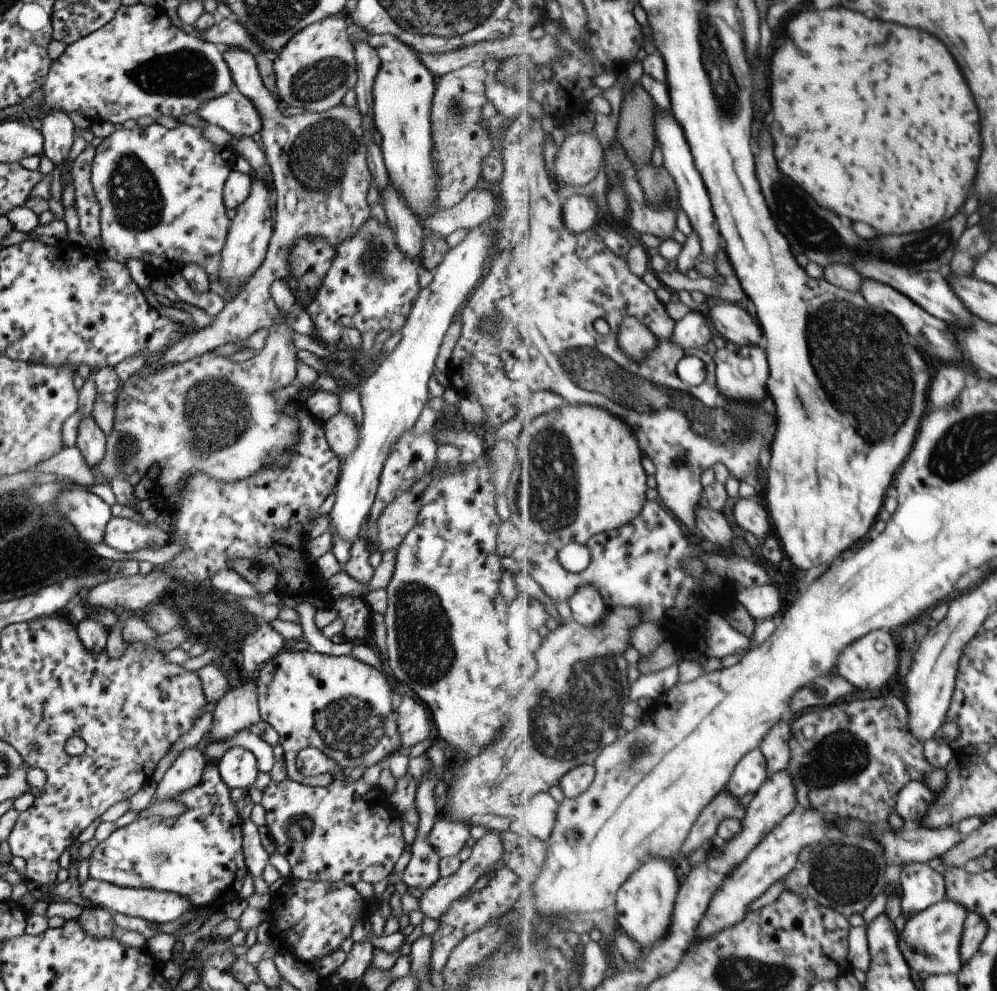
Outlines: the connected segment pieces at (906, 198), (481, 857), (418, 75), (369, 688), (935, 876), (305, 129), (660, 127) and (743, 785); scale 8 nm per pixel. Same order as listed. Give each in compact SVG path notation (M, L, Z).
M831 8L825 12L819 10L805 10L799 16L795 16L787 26L787 40L773 56L771 74L775 74L775 88L773 94L773 108L775 108L775 120L773 120L773 136L777 144L777 160L781 170L791 176L797 184L803 188L809 188L809 194L827 210L833 210L839 216L849 216L855 222L867 222L871 224L879 234L909 234L927 230L935 224L953 218L967 202L969 190L975 184L977 166L981 158L981 116L979 108L975 104L973 92L963 78L963 72L959 64L955 62L949 48L933 34L907 28L895 22L885 20L871 20L861 12L847 10L847 8Z
M494 831L485 833L475 842L470 842L471 853L466 861L460 862L457 870L450 876L437 879L437 882L426 888L420 893L415 893L420 899L419 911L425 917L439 919L440 916L448 909L448 906L461 897L465 891L475 888L477 885L489 880L495 870L500 867L500 858L502 857L502 842Z
M369 35L365 37L367 44L375 49L380 57L380 65L375 73L371 88L372 114L374 128L380 141L380 150L386 168L389 185L406 200L406 205L413 211L419 222L423 217L437 211L436 201L436 167L430 157L432 136L430 129L430 104L434 93L434 84L437 80L429 69L421 62L417 52L402 40L394 36Z
M312 649L285 651L264 662L256 676L257 706L261 720L267 722L278 734L289 780L310 786L325 786L323 778L307 778L297 770L295 757L307 747L318 748L326 757L335 761L343 772L363 765L365 768L381 761L389 753L401 751L400 736L395 724L395 699L399 688L387 671L378 671L359 662L350 655L333 656L317 653Z
M923 861L901 867L902 914L909 920L914 914L946 899L946 878Z
M222 46L219 48L231 73L235 88L251 101L261 117L262 129L258 133L263 146L265 146L264 155L269 167L269 180L276 196L273 210L273 232L263 262L240 288L238 295L224 303L223 308L213 317L211 325L196 329L196 331L181 337L180 341L172 344L155 362L156 365L180 363L189 360L194 356L203 354L205 351L212 351L221 344L244 341L255 330L269 328L273 325L285 324L299 334L312 336L313 322L304 308L295 306L286 315L282 315L274 306L273 299L269 296L269 286L271 286L273 280L285 280L288 277L288 252L290 246L299 241L301 237L319 237L334 248L341 239L351 237L353 233L356 233L364 220L369 217L370 206L367 205L367 190L369 190L371 175L365 163L367 150L365 150L366 145L363 144L363 132L359 125L360 115L357 107L347 108L339 103L336 107L318 113L307 112L301 115L283 116L277 109L271 93L263 86L253 54L235 47Z
M656 110L656 134L660 147L664 154L664 166L675 177L680 194L680 206L687 213L695 232L700 236L702 252L706 258L717 256L721 248L725 248L725 238L715 228L715 212L711 206L709 192L705 188L705 182L697 170L692 150L690 149L683 127L676 116L669 110L669 114L660 114Z
M761 748L749 752L737 766L729 784L729 792L738 799L749 792L757 793L768 779L768 760Z

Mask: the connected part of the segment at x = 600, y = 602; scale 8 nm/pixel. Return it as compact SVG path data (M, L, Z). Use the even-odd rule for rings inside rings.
M593 583L580 586L568 603L571 605L574 618L585 626L595 626L604 621L609 609Z

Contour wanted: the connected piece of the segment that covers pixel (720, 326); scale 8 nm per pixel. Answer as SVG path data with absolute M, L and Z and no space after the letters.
M737 304L714 306L709 311L709 319L719 335L727 342L739 346L761 346L765 340L761 324L753 320L753 316Z

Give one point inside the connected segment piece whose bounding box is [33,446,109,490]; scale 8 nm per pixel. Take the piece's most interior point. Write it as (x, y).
(68, 462)

